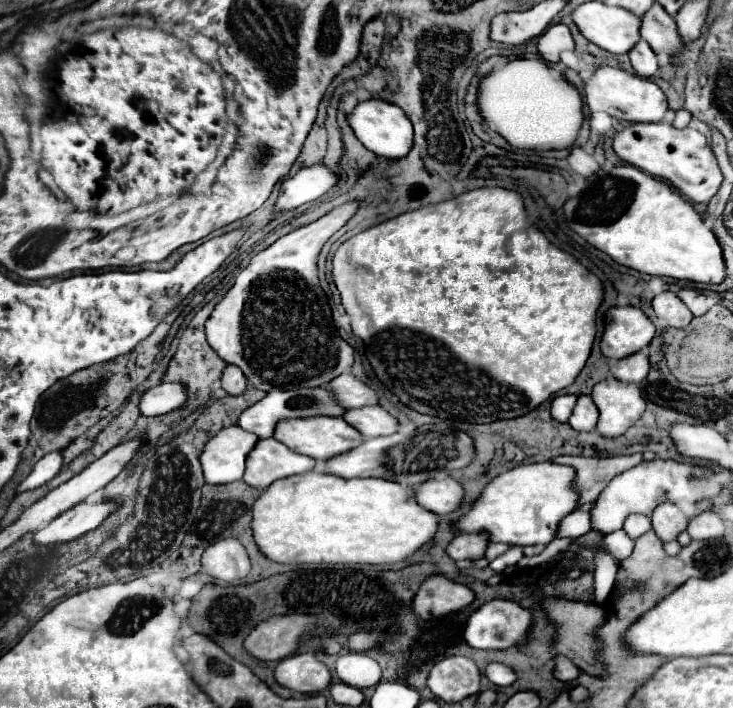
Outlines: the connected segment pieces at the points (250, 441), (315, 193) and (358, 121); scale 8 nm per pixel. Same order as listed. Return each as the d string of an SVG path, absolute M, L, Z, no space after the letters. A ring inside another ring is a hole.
M239 425L221 429L215 437L209 439L201 455L201 465L205 481L213 485L233 483L243 479L247 455L259 437L249 431L243 431Z
M315 163L311 167L299 169L293 177L287 177L281 183L277 209L291 211L303 203L315 201L333 189L339 181L339 175L333 173L325 163Z
M365 101L359 103L353 113L349 115L349 125L353 127L357 139L369 149L373 151L377 157L383 159L401 159L407 155L407 151L413 145L413 127L411 121L405 117L405 113L387 101Z

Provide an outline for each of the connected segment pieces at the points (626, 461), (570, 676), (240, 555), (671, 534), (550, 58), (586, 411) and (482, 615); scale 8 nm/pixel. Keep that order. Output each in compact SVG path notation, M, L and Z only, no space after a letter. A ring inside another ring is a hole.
M641 453L633 455L621 455L621 457L607 457L607 459L593 459L593 457L557 457L553 459L555 463L571 465L577 471L577 481L575 487L581 491L581 501L579 505L587 501L595 501L599 493L609 485L609 481L635 467L637 463L643 461Z
M555 657L555 677L559 679L559 681L563 681L563 683L567 683L567 681L573 681L573 679L577 679L579 677L579 669L567 659L567 657Z
M219 539L201 557L203 571L221 581L239 581L249 573L249 557L239 539Z
M665 501L659 507L655 507L651 521L653 521L653 531L659 535L661 541L675 541L679 533L687 529L687 517L671 501Z
M551 25L537 41L537 49L539 55L547 61L547 63L557 63L559 61L559 53L565 49L573 49L573 37L569 33L569 29L565 25Z
M579 395L569 425L577 431L593 431L597 425L597 407L589 395Z
M493 599L471 613L463 637L475 649L507 649L517 643L523 643L527 639L529 627L531 627L531 613L527 609L523 609L515 601Z

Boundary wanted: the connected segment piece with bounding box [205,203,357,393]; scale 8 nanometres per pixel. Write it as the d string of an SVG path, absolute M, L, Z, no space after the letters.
M345 203L325 217L291 231L265 251L257 253L251 263L237 275L235 285L213 309L211 317L205 323L207 341L225 363L237 365L245 373L249 385L259 387L265 393L275 389L319 387L335 379L335 375L345 373L353 365L355 351L347 341L339 337L333 325L331 309L317 275L317 257L323 243L349 221L355 209L355 203Z

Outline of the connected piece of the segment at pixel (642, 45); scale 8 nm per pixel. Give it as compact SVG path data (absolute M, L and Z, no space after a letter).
M639 41L629 53L629 59L631 59L631 65L633 69L643 75L643 77L653 77L653 73L657 71L657 57L653 55L653 49L647 45L647 41Z

